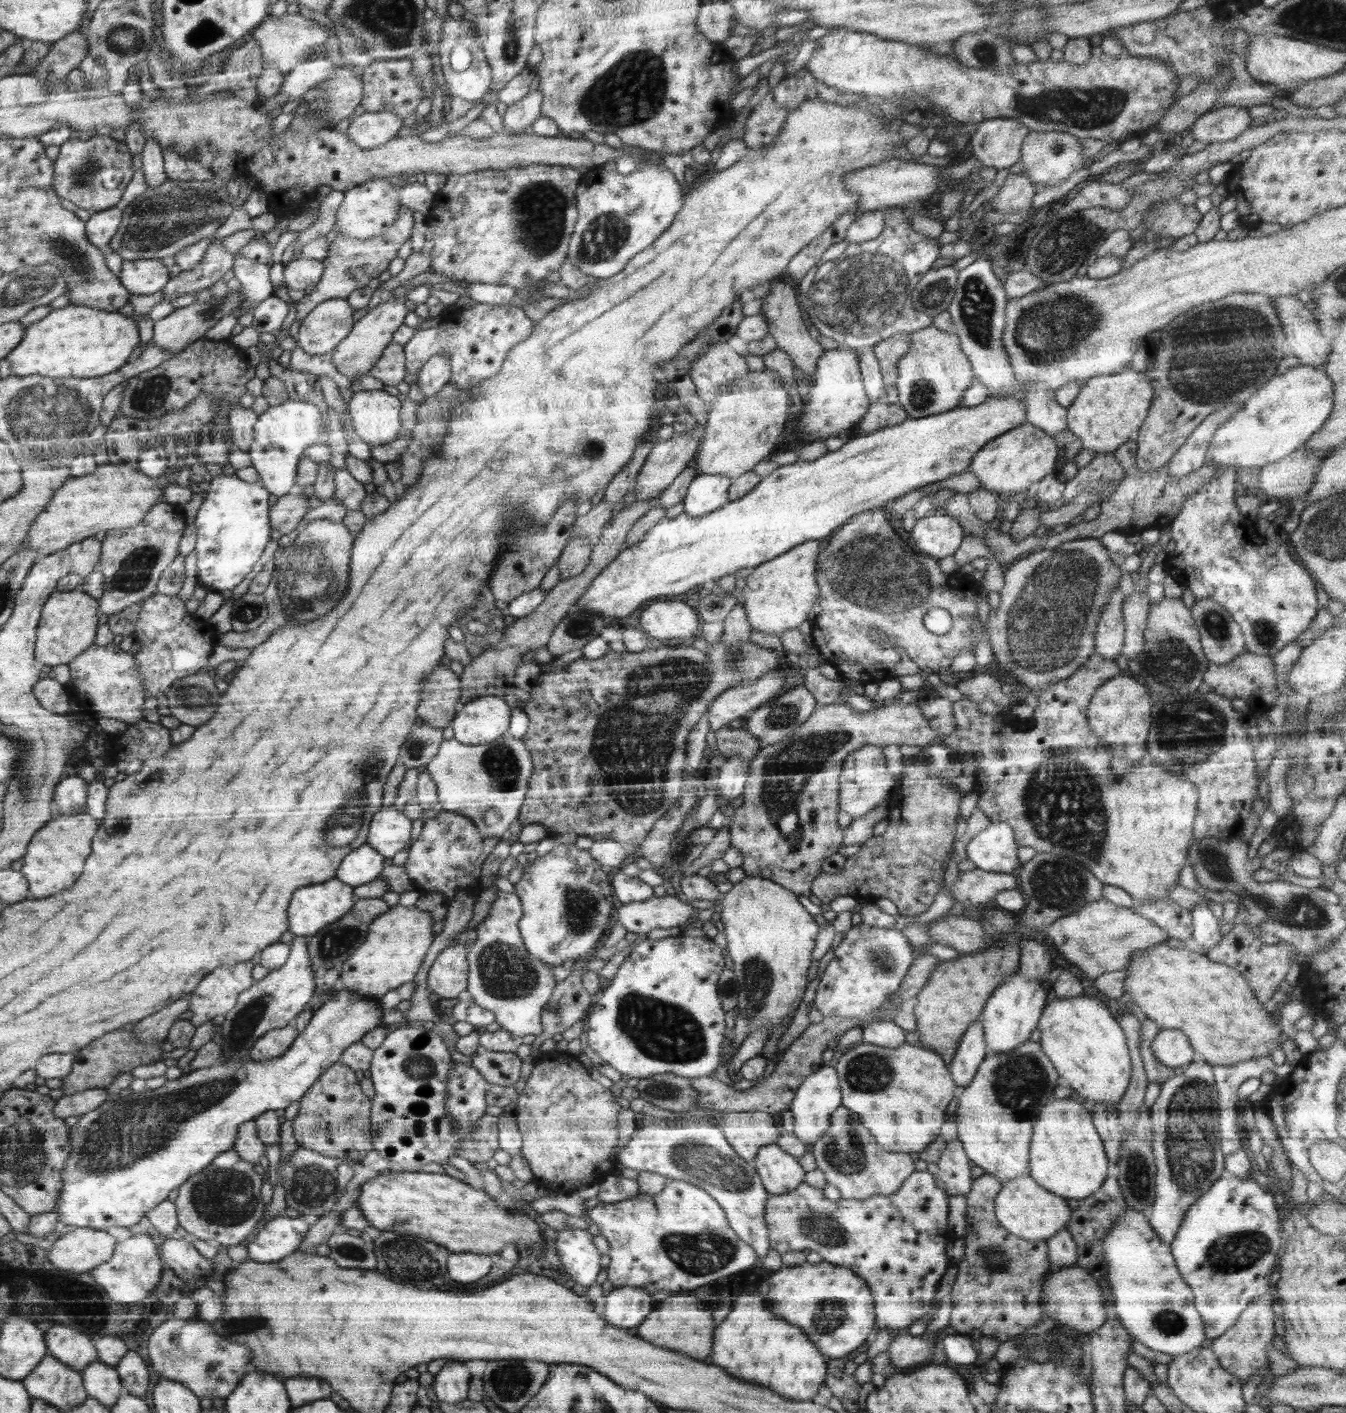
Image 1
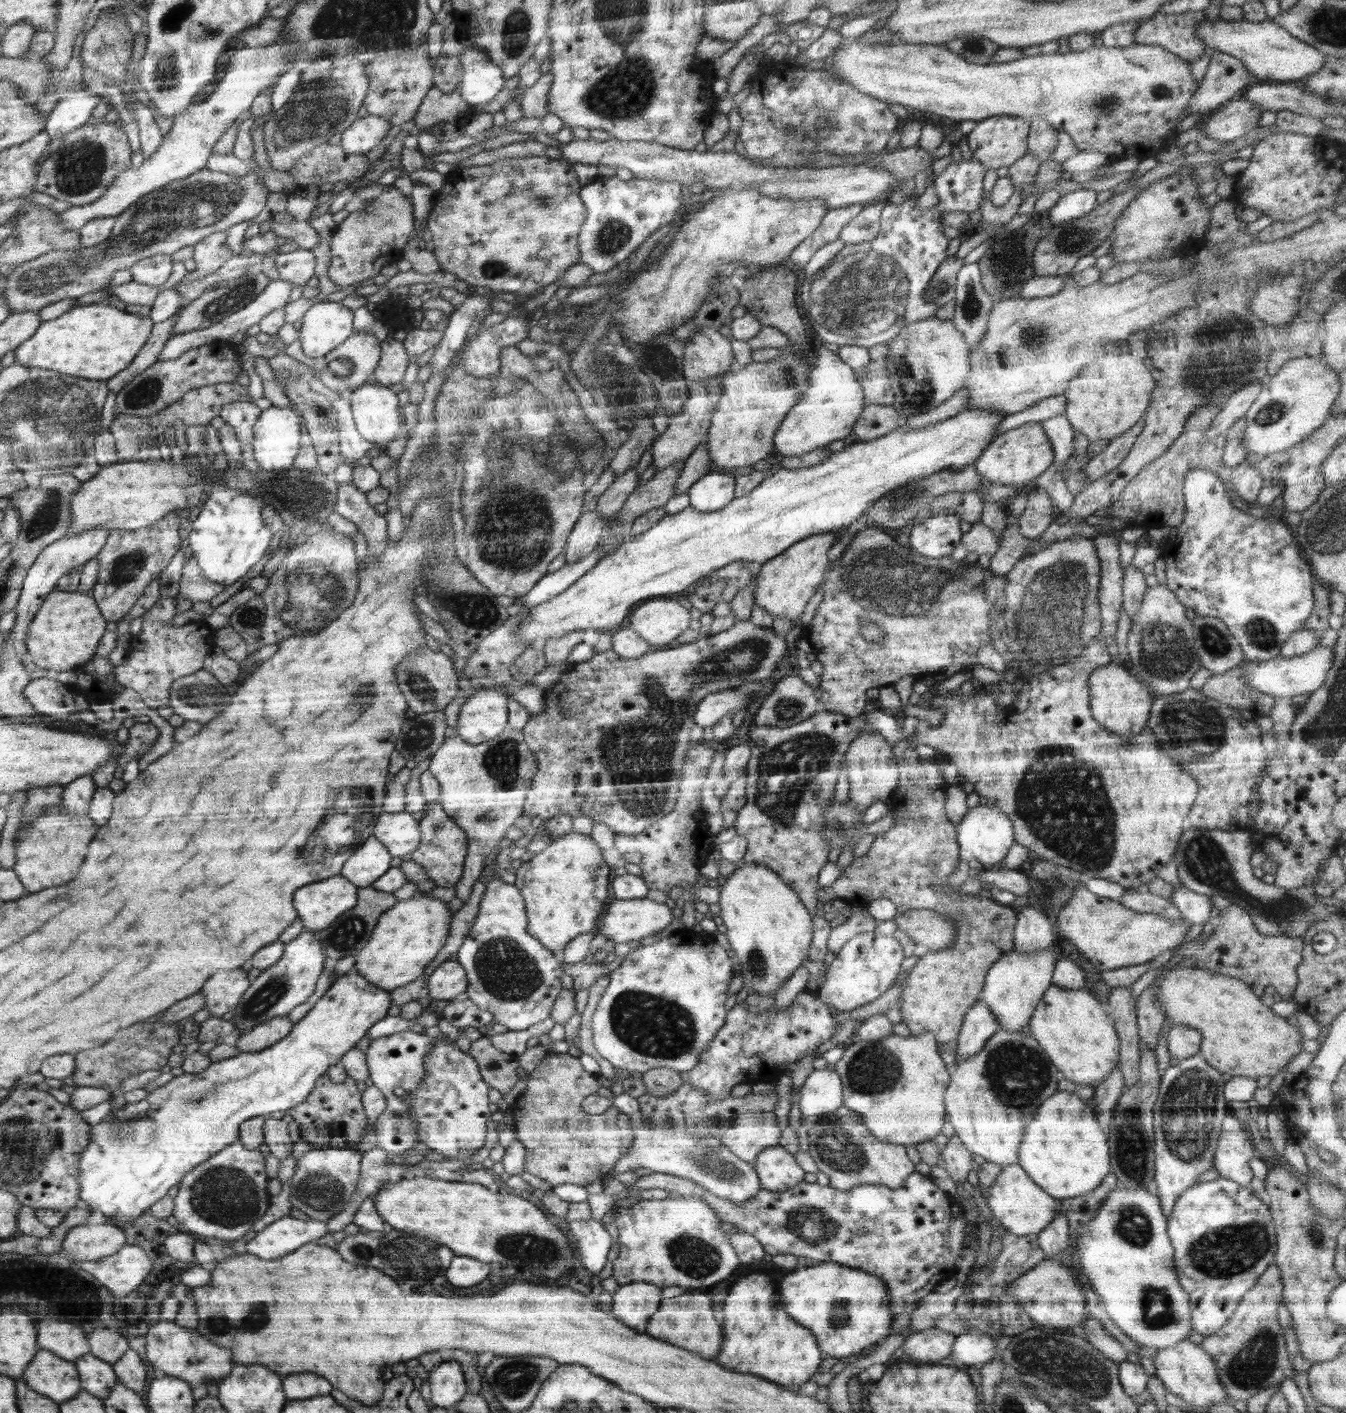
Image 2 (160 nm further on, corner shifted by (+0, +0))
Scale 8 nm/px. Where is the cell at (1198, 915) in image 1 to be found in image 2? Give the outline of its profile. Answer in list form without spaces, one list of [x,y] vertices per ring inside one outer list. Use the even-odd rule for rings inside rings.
[[[1184,886],[1176,887],[1170,901],[1181,912],[1182,918],[1192,924],[1204,926],[1206,922],[1213,921],[1210,917],[1211,898],[1204,894],[1197,894]]]

